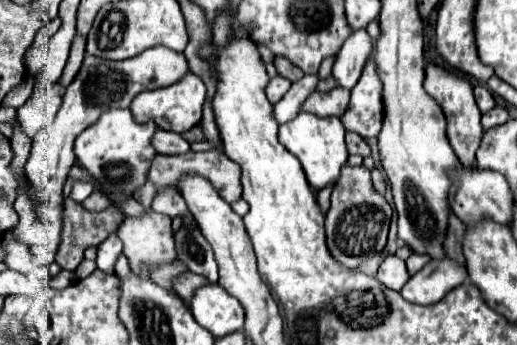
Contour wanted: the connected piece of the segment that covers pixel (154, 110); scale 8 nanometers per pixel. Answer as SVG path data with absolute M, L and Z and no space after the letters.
M188 72L184 74L184 78L180 78L176 84L170 84L166 88L156 88L156 90L148 90L148 92L140 92L134 102L130 104L130 110L136 118L136 122L146 122L146 120L154 120L158 128L162 130L172 130L172 132L186 132L192 126L196 126L202 118L202 104L206 98L206 86L202 82L202 78L198 78L196 74Z

